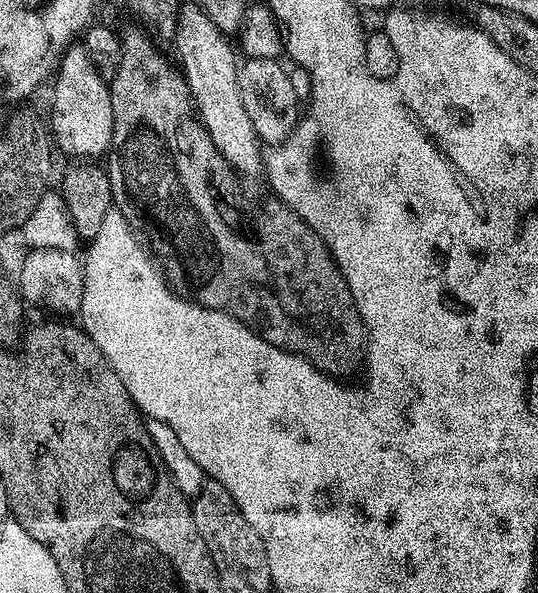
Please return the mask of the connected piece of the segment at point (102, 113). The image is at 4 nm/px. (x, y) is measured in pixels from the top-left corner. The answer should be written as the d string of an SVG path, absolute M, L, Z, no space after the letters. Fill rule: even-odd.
M73 46L65 53L65 72L63 74L62 94L70 113L62 112L52 122L52 141L70 157L102 157L114 143L114 124L112 123L112 99L110 86L102 81L90 62L85 48Z

